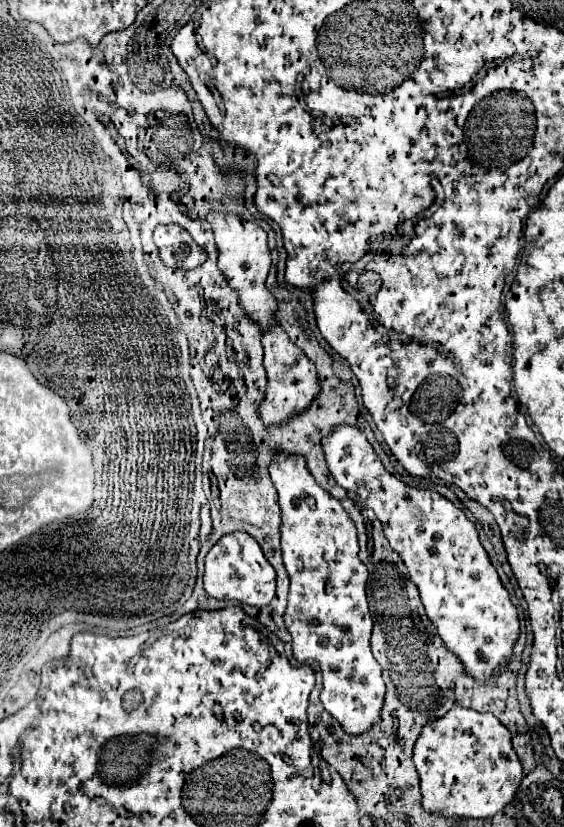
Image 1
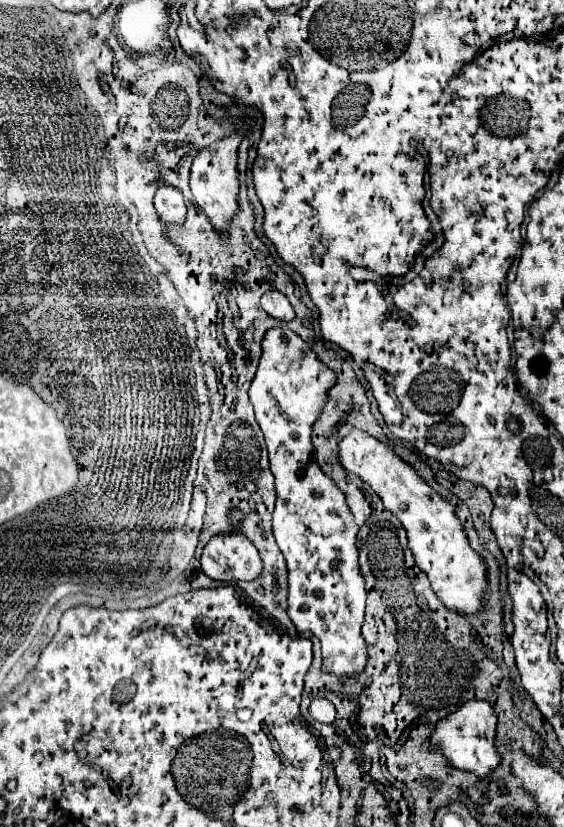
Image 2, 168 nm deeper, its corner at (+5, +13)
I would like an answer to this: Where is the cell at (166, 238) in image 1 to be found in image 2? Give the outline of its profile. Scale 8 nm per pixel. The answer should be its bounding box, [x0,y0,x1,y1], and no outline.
[155,184,185,224]

